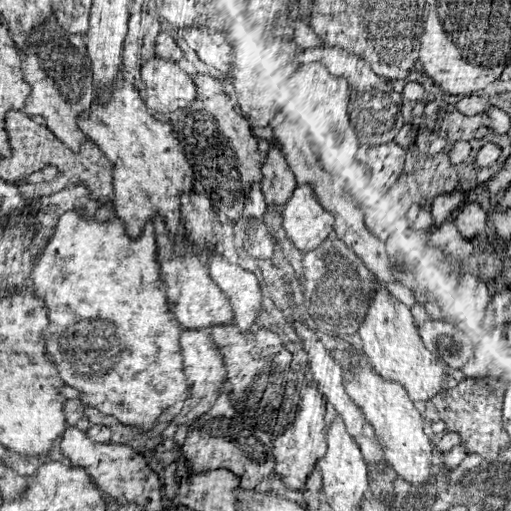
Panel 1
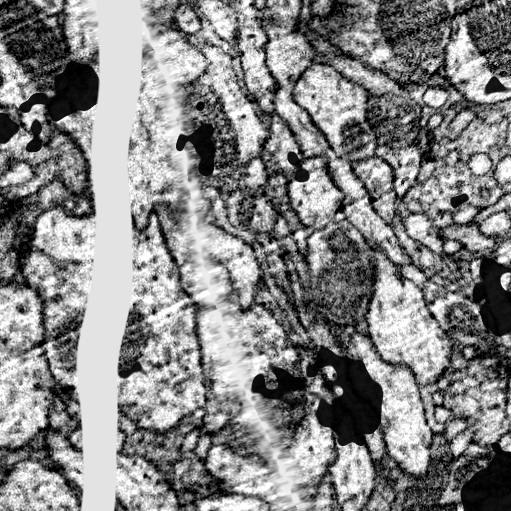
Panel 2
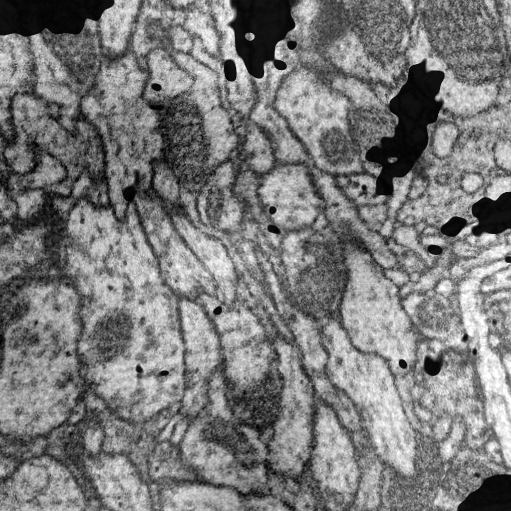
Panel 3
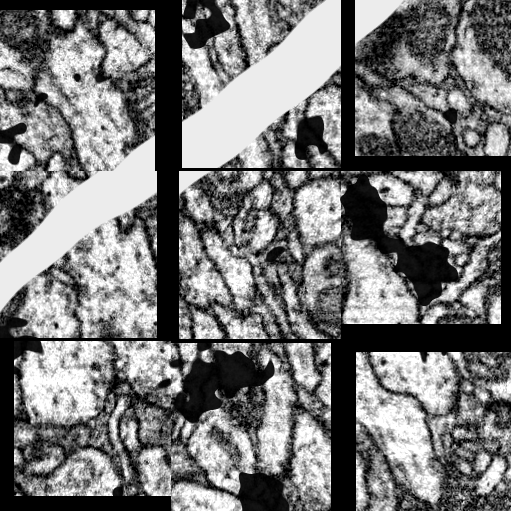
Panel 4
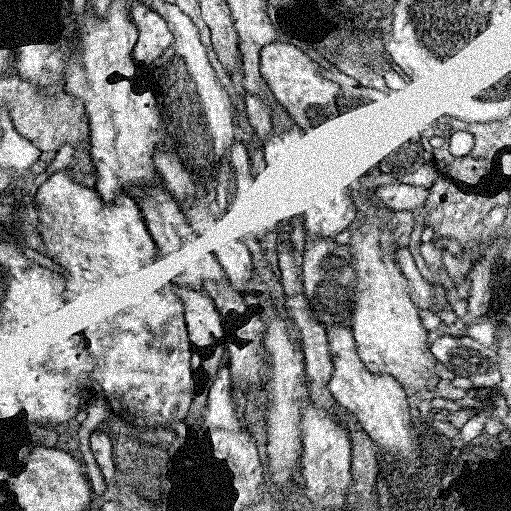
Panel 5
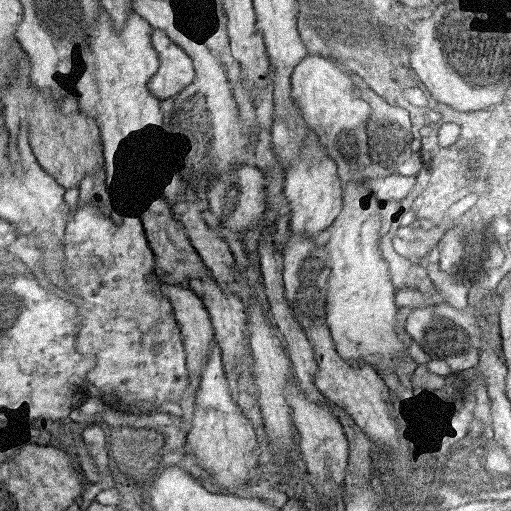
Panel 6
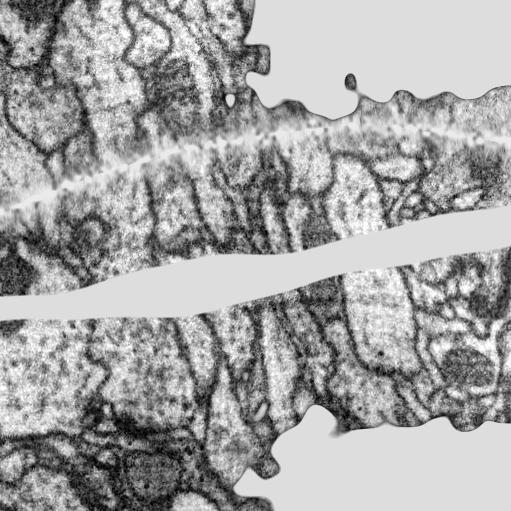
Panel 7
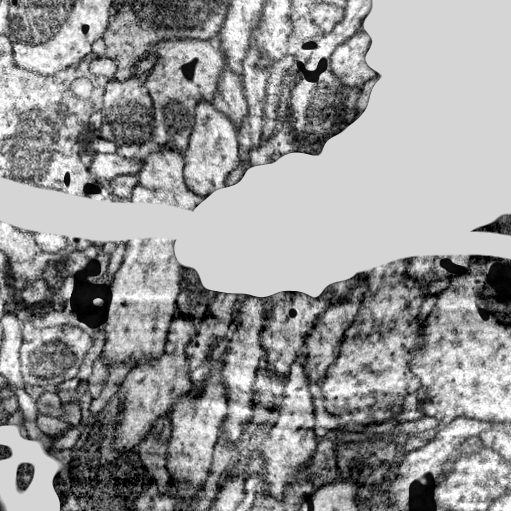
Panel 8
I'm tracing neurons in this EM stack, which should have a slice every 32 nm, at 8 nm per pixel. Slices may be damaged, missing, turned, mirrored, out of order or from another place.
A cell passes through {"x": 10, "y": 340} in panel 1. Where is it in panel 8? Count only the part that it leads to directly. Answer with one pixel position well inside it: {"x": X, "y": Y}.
{"x": 473, "y": 365}

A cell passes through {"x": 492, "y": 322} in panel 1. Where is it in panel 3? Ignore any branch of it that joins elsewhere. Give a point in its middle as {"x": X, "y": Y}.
{"x": 505, "y": 279}

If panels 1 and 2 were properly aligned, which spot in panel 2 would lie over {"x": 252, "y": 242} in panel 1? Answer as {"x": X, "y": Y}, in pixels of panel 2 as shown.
{"x": 251, "y": 218}

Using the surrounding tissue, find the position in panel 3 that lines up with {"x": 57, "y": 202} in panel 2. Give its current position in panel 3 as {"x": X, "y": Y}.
{"x": 83, "y": 199}

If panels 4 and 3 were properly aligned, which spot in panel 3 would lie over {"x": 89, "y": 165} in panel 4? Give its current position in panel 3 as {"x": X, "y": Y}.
{"x": 114, "y": 176}

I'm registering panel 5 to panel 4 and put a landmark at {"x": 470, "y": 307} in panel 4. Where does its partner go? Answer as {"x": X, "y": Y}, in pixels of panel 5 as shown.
{"x": 478, "y": 342}

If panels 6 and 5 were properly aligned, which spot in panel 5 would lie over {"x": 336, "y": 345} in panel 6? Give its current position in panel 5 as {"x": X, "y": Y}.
{"x": 358, "y": 346}

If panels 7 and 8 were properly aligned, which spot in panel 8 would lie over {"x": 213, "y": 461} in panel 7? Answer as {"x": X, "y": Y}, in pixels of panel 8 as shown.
{"x": 306, "y": 460}

